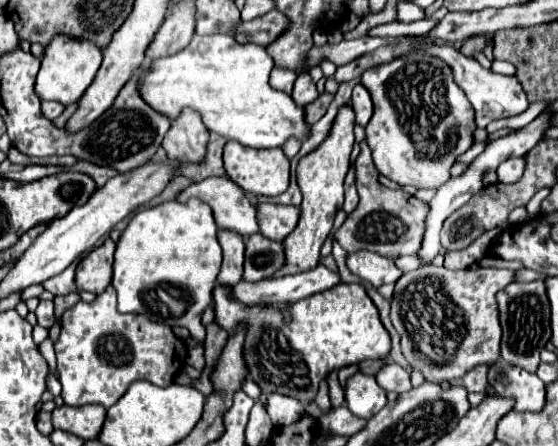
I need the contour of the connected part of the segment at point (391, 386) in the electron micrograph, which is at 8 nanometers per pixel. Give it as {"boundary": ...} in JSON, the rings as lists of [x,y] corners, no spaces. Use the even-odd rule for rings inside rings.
{"boundary":[[[390,361],[386,363],[378,373],[376,373],[376,381],[380,387],[384,387],[386,391],[394,391],[394,393],[402,393],[408,391],[410,385],[410,375],[408,371],[404,371],[398,363]]]}

